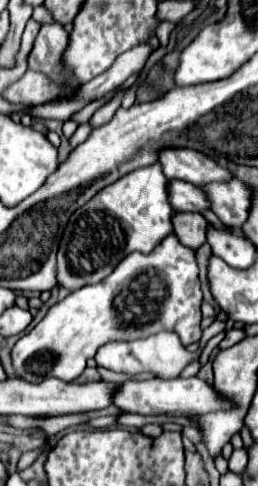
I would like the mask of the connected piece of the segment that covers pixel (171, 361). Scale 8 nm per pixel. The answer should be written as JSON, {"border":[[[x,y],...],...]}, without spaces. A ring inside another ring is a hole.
{"border":[[[218,319],[203,330],[203,343],[198,351],[190,352],[186,350],[186,347],[180,343],[178,335],[172,333],[172,331],[164,331],[160,335],[152,335],[148,339],[136,339],[136,341],[114,341],[114,343],[106,343],[98,349],[96,353],[96,363],[100,367],[106,367],[110,371],[116,371],[116,373],[124,373],[124,375],[140,375],[140,373],[152,373],[154,377],[158,379],[174,379],[174,377],[180,376],[184,367],[198,359],[201,355],[206,343],[210,338],[216,334],[225,331],[226,322]]]}

